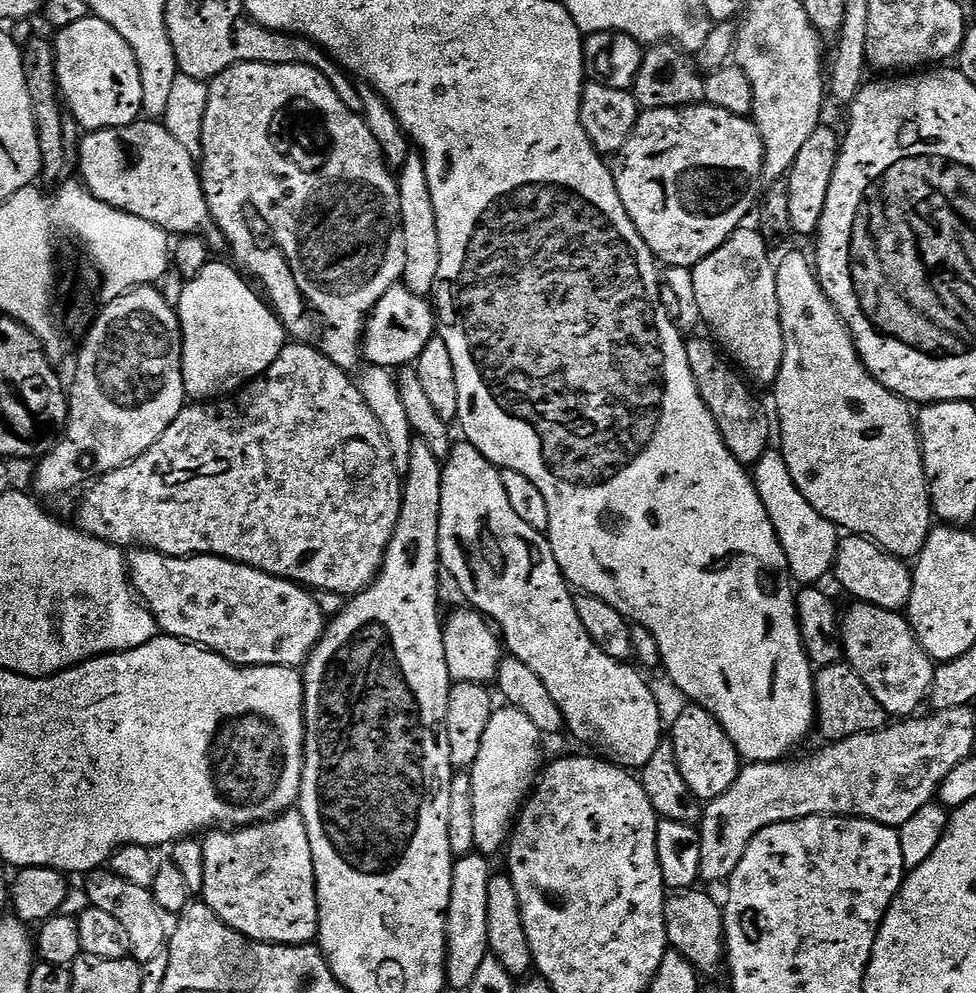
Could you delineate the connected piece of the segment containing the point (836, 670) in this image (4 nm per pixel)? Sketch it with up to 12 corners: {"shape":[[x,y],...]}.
{"shape":[[847,662],[819,669],[818,732],[829,741],[889,723]]}

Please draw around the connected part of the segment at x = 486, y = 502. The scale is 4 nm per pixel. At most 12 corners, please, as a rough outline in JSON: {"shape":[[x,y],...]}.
{"shape":[[467,442],[442,467],[443,571],[574,739],[644,768],[660,704],[602,651],[547,535]]}

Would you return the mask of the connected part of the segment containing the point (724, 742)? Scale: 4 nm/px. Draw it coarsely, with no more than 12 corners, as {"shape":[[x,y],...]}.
{"shape":[[705,708],[678,713],[670,739],[701,802],[734,786],[742,767]]}

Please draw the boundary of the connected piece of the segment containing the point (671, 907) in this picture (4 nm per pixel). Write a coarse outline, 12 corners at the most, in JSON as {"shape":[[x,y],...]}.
{"shape":[[710,893],[665,899],[664,929],[708,977],[726,960],[724,908]]}

